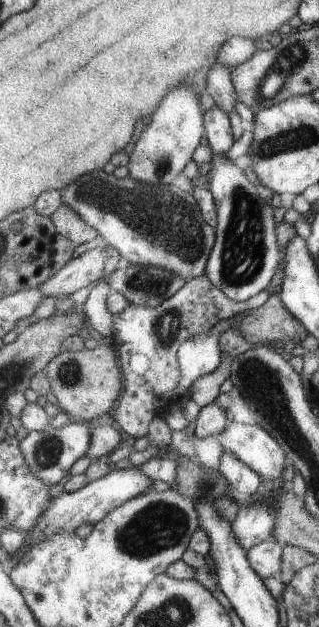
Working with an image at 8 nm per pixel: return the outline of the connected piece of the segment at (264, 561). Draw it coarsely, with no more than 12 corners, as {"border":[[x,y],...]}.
{"border":[[276,539],[249,550],[261,578],[283,570],[283,545]]}

